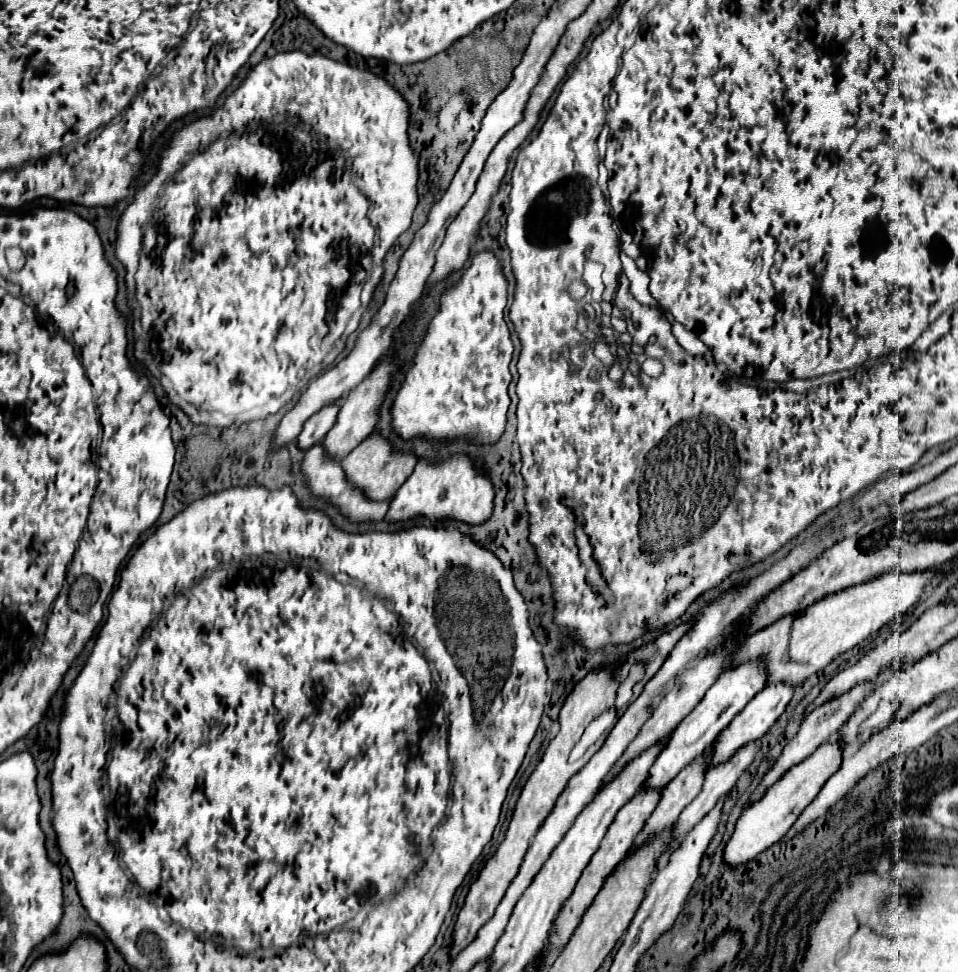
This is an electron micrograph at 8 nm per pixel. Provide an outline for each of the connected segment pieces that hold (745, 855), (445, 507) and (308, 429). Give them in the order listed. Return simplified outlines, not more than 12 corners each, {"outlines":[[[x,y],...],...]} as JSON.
{"outlines":[[[819,745],[737,821],[727,863],[777,843],[839,769],[843,745]],[[465,455],[419,461],[387,523],[481,525],[493,483]],[[337,405],[323,407],[303,425],[297,447],[311,449],[335,423]]]}

